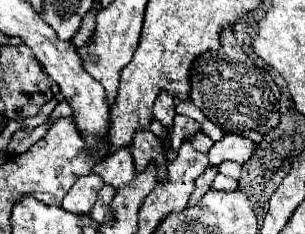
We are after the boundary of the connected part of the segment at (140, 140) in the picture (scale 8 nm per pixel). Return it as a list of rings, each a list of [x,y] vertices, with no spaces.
[[[137,131],[133,135],[133,143],[129,145],[133,161],[135,161],[135,169],[137,173],[145,171],[151,163],[157,165],[157,179],[159,181],[167,181],[167,161],[163,155],[163,149],[159,149],[159,139],[149,131]]]

